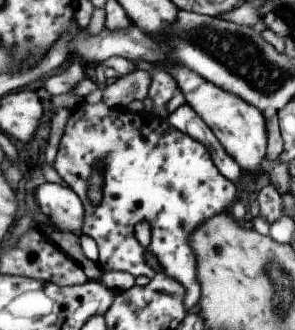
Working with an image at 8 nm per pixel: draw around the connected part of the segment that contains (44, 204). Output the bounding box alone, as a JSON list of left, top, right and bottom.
[33,182,85,231]

